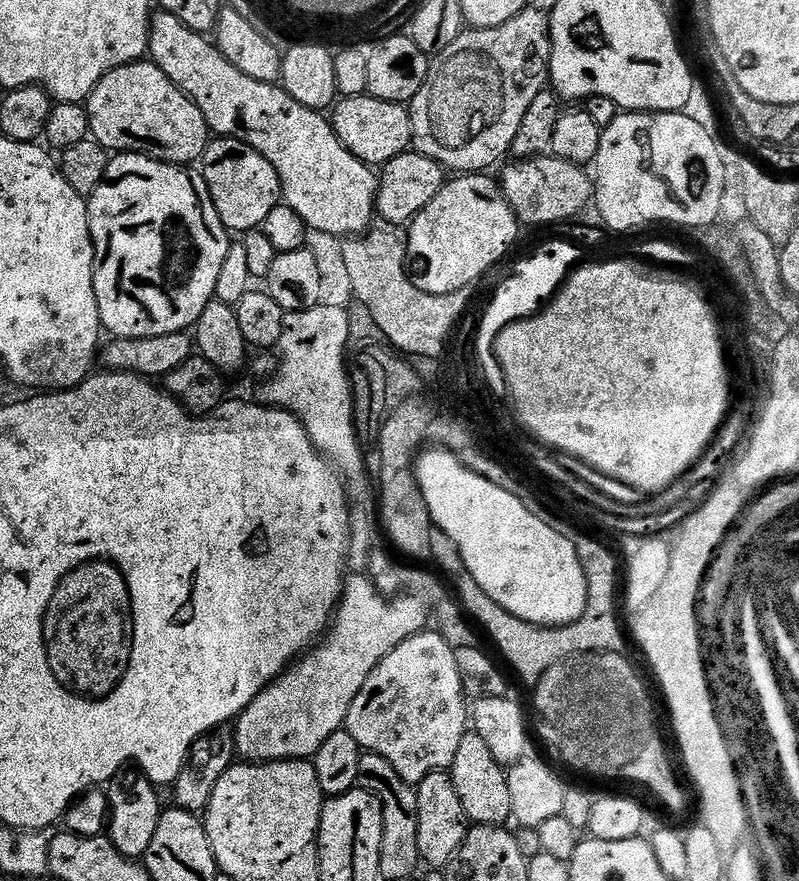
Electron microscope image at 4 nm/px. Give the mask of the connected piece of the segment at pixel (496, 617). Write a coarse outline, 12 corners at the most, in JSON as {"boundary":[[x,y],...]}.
{"boundary":[[473,575],[461,605],[528,688],[550,666],[623,653],[617,586],[589,580],[582,618],[544,628],[503,610]]}

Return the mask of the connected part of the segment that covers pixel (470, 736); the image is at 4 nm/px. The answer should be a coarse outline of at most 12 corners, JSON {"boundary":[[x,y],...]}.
{"boundary":[[469,730],[451,766],[476,826],[512,820],[505,765]]}

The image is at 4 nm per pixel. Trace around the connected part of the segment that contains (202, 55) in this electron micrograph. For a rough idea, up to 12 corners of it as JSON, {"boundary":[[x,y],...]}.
{"boundary":[[153,15],[148,50],[217,137],[278,170],[311,231],[356,238],[377,173],[321,113]]}

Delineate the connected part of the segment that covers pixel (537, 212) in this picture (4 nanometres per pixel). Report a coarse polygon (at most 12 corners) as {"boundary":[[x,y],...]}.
{"boundary":[[551,154],[516,160],[504,197],[524,226],[576,220],[593,177]]}

